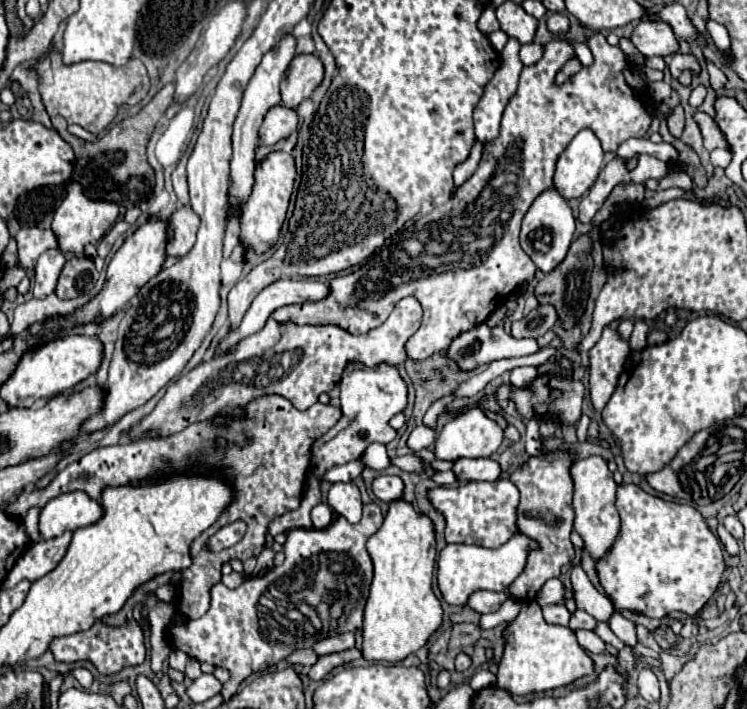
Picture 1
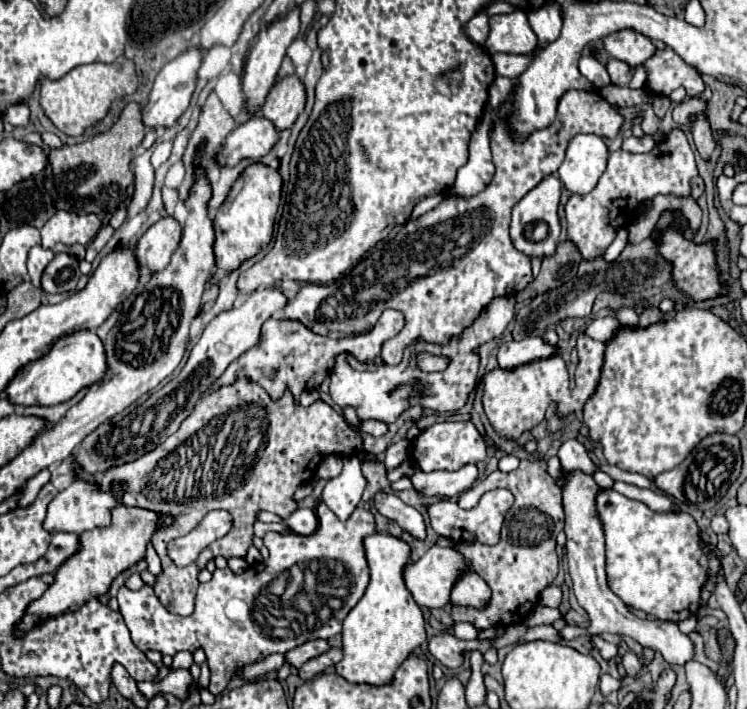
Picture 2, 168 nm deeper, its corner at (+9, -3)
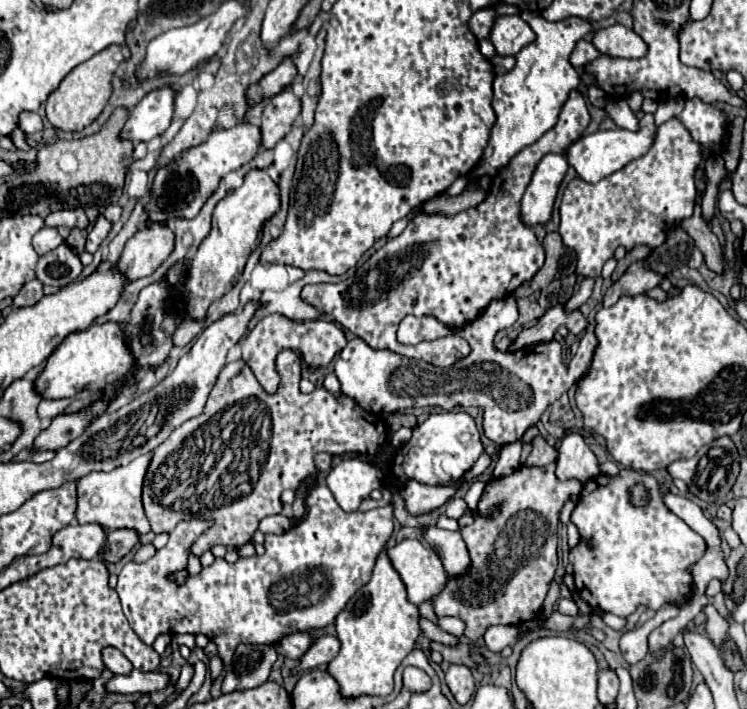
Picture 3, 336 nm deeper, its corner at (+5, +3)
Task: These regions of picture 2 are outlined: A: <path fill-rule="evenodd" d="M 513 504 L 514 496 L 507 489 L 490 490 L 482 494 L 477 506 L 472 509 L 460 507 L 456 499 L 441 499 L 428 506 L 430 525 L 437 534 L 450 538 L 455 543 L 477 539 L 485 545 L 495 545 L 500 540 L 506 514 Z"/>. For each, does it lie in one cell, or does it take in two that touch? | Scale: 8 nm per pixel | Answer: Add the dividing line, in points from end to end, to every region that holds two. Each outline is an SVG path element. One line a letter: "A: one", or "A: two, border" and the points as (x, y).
A: one

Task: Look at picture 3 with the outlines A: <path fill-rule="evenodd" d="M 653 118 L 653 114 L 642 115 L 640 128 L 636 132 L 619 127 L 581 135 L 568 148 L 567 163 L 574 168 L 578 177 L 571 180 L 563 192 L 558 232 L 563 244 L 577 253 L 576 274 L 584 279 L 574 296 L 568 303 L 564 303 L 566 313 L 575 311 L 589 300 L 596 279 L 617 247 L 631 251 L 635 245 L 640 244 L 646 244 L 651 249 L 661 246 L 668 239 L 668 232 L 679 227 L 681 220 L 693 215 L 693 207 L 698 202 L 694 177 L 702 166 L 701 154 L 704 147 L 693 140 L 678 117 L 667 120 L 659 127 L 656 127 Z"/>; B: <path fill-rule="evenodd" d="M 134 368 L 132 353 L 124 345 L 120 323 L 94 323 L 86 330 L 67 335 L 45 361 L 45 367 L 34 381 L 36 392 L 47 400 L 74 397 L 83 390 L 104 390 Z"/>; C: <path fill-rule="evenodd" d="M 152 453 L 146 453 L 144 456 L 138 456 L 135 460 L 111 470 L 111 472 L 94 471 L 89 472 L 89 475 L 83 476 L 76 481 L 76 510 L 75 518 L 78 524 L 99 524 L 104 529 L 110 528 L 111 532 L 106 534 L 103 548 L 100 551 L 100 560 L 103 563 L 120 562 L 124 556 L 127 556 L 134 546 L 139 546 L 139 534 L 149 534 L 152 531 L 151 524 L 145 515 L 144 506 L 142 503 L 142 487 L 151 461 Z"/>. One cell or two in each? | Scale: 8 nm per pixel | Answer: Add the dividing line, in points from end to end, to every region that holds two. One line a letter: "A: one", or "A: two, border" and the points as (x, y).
A: two, border (657, 127), (646, 152), (631, 159), (623, 167), (602, 177), (595, 183), (578, 177)
B: one
C: two, border (111, 530), (119, 527), (132, 527), (138, 534)

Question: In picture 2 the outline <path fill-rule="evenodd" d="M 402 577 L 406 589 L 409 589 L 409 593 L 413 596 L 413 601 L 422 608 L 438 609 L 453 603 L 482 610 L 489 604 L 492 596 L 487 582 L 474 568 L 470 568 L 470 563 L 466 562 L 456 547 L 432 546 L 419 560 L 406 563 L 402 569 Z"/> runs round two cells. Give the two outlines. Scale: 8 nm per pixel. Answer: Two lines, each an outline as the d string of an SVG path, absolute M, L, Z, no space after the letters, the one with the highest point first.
M440 545L429 548L419 560L409 561L402 569L403 581L406 589L413 596L413 601L419 607L427 609L443 608L450 603L450 592L453 584L457 582L462 571L470 568L470 563L466 562L456 547L441 547Z
M468 568L459 576L453 584L450 592L450 603L461 606L472 606L482 610L491 599L492 593L489 586L474 568Z

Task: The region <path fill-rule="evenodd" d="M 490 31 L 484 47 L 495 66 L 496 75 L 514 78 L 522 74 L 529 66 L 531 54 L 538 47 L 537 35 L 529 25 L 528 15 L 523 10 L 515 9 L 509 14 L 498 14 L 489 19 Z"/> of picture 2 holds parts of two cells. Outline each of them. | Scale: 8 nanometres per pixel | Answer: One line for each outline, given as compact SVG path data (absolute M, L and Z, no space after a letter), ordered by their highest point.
M515 9L509 14L498 14L489 19L490 31L484 47L490 54L504 53L505 55L531 55L538 47L537 35L529 25L528 15L523 10Z
M504 53L490 54L495 66L496 75L514 78L522 74L529 66L531 55L505 55Z

